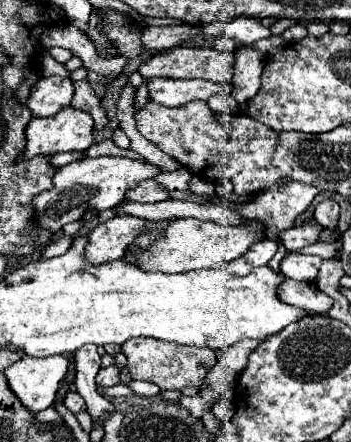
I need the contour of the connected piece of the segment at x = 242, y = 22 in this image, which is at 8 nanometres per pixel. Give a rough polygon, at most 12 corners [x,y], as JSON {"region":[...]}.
{"region":[[253,17],[227,23],[225,35],[241,45],[269,37],[269,29]]}

